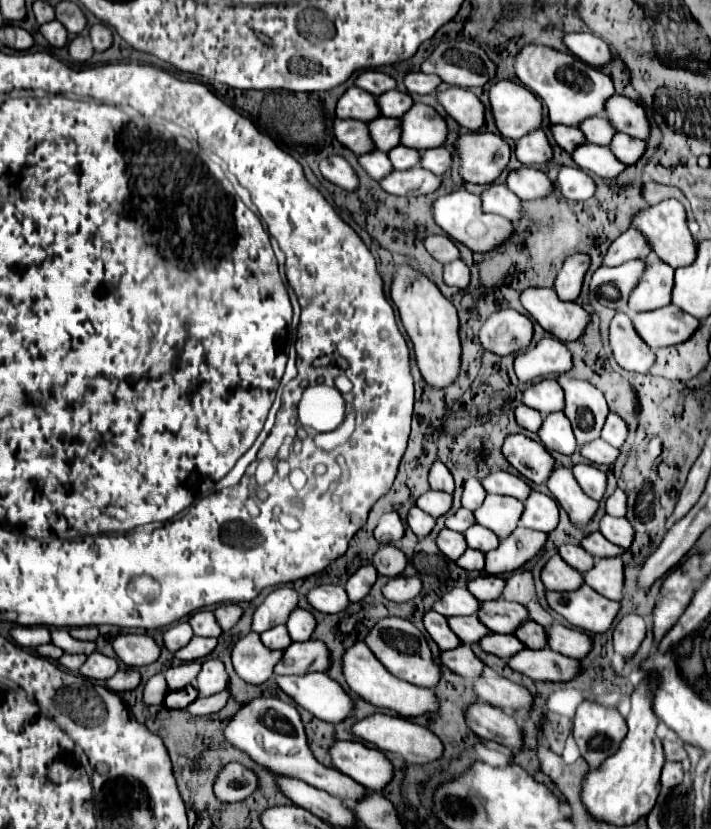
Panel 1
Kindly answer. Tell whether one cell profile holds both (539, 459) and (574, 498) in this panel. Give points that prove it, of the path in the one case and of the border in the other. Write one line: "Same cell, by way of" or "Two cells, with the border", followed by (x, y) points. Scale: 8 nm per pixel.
Two cells, with the border (544, 483), (547, 480), (547, 477), (550, 477), (553, 467), (556, 465), (556, 463)

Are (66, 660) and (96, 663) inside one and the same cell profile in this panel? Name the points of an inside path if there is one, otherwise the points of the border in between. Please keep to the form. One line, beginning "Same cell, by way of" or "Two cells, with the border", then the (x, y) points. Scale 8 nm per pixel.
Two cells, with the border (78, 674), (81, 665), (83, 665), (83, 663), (87, 660), (87, 656)

